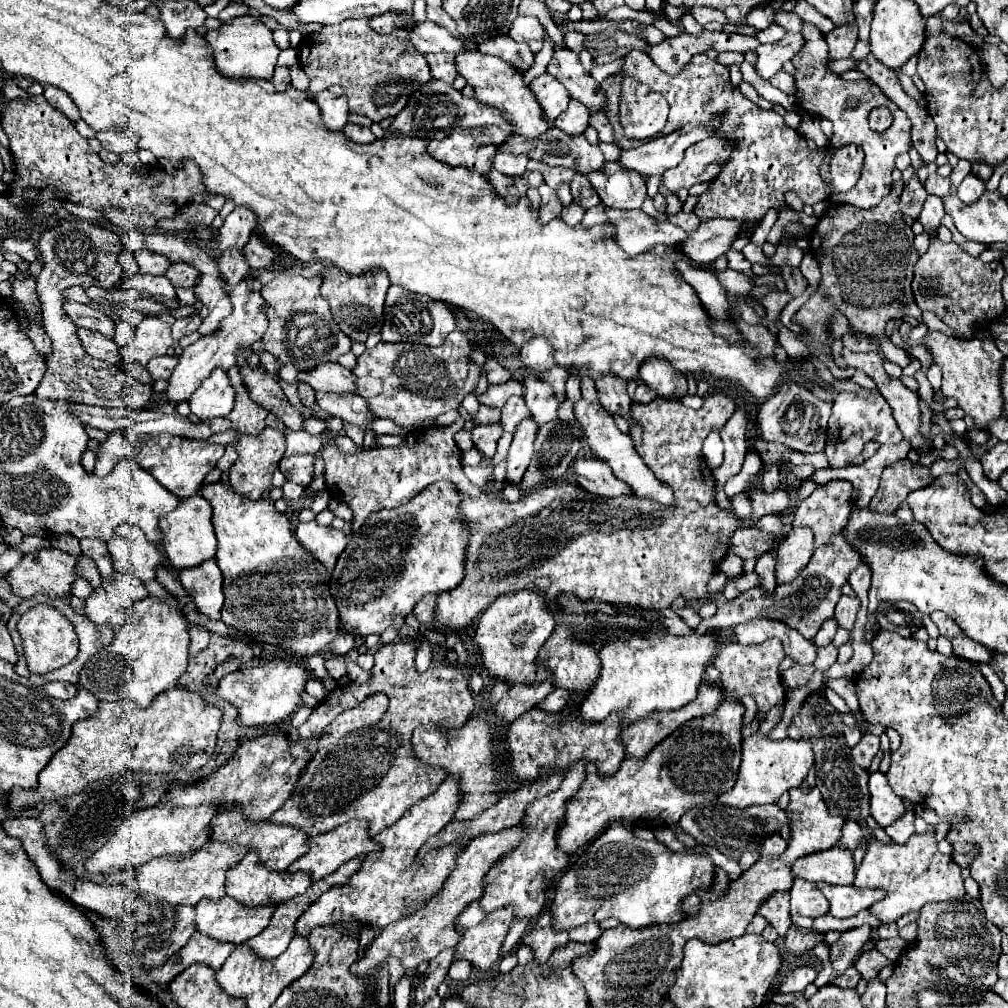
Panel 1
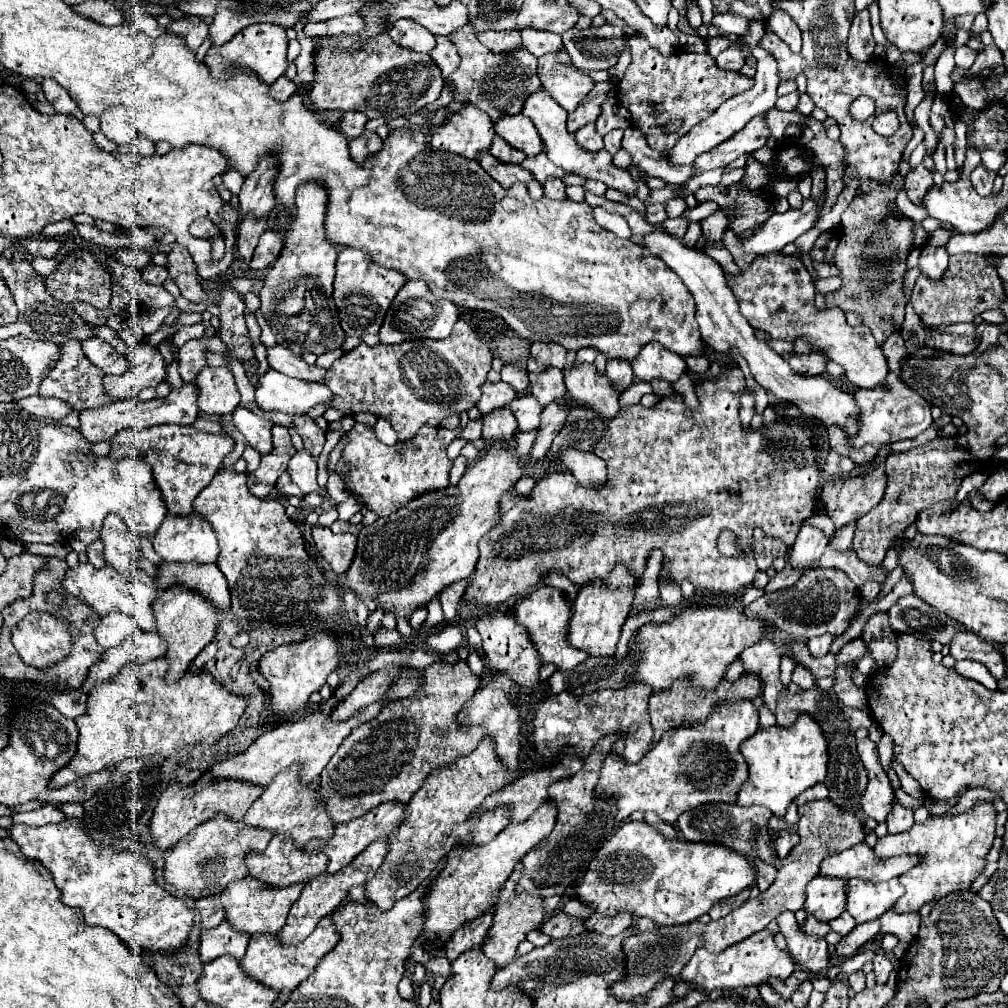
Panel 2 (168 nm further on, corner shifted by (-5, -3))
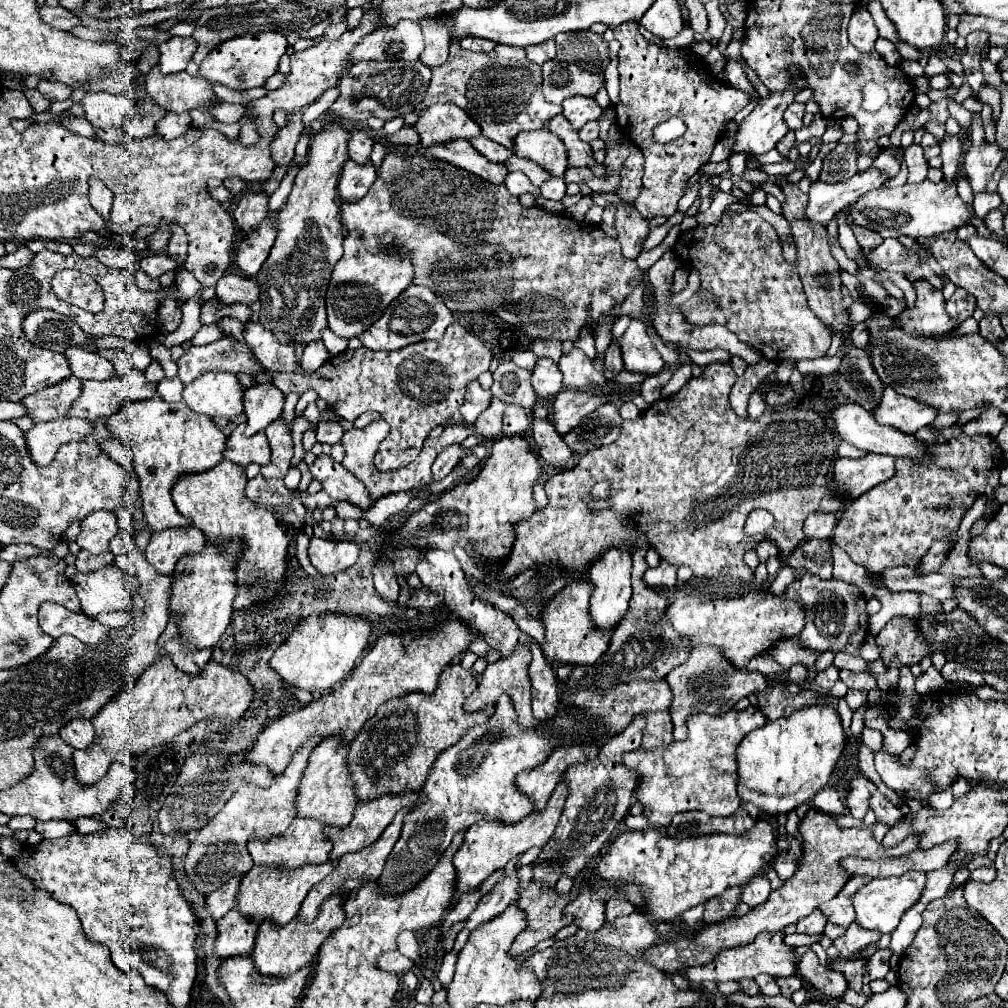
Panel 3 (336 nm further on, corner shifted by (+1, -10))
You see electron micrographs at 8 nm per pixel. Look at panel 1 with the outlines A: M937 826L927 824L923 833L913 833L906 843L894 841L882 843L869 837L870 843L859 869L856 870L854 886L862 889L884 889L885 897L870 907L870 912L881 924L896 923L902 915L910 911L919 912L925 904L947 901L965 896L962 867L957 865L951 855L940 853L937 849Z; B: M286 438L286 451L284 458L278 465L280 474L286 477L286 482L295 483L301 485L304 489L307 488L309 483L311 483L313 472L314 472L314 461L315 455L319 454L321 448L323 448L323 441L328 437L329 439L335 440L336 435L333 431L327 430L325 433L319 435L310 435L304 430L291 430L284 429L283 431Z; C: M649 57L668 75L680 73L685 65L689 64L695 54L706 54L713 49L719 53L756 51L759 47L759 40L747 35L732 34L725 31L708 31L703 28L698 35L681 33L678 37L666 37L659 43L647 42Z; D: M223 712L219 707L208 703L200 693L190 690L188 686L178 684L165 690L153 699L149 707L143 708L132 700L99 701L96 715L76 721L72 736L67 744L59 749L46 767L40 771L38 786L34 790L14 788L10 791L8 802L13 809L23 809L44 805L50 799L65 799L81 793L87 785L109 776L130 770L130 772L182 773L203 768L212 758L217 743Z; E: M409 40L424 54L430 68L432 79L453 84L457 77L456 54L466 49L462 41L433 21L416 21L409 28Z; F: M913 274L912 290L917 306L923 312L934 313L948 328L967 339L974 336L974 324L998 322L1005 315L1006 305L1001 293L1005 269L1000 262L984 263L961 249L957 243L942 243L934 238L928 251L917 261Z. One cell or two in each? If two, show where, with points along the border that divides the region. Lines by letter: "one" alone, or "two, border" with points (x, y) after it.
A: one
B: two, border (314, 456), (310, 453), (293, 453), (284, 458)
C: one
D: one
E: two, border (424, 54), (442, 51), (455, 54)
F: one

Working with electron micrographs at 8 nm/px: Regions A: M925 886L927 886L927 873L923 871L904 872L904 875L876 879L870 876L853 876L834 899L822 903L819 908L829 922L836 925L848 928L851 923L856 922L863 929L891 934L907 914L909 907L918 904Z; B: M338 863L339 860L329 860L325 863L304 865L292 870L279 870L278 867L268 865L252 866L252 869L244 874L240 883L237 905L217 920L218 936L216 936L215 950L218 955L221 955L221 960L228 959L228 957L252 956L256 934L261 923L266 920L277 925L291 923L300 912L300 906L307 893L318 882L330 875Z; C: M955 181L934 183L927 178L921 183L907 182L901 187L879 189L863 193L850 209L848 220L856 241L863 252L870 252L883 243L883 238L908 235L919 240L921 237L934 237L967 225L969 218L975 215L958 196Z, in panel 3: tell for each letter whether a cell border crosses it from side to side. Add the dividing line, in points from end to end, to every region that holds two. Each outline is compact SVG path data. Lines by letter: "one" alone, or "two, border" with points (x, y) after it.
A: two, border (871, 878), (853, 895), (852, 903), (855, 921)
B: two, border (235, 907), (247, 916), (261, 922)
C: two, border (851, 225), (864, 226), (873, 230), (882, 238)

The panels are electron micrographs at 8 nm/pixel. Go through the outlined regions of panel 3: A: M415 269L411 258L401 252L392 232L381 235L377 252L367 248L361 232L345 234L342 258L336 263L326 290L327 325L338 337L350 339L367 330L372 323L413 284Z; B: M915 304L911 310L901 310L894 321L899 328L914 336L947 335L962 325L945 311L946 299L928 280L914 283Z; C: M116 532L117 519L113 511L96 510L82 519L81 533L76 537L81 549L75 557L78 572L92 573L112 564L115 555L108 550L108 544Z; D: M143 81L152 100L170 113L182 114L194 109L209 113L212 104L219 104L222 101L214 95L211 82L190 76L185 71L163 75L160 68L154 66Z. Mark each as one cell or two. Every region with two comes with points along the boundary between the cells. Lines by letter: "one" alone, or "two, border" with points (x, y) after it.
A: one
B: one
C: two, border (81, 550), (85, 549), (92, 554), (99, 554), (107, 550)
D: one

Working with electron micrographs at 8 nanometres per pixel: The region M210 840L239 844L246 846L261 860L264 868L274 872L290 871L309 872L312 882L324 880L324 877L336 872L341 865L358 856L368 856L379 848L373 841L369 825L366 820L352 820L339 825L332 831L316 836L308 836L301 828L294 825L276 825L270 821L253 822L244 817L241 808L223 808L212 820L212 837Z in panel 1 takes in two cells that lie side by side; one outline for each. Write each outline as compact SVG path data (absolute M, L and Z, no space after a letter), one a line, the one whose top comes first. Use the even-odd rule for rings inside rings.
M223 808L212 820L212 837L210 840L225 842L226 844L239 844L246 846L261 860L264 868L283 872L288 870L289 865L302 857L310 848L310 836L301 828L294 828L294 825L276 825L270 821L253 822L244 817L241 808Z
M352 820L344 823L344 825L339 825L332 831L310 836L310 848L306 850L302 857L298 857L297 861L289 865L288 871L291 873L309 872L312 882L324 880L324 877L336 872L347 861L358 856L368 856L368 853L373 853L378 848L379 844L373 841L366 820Z

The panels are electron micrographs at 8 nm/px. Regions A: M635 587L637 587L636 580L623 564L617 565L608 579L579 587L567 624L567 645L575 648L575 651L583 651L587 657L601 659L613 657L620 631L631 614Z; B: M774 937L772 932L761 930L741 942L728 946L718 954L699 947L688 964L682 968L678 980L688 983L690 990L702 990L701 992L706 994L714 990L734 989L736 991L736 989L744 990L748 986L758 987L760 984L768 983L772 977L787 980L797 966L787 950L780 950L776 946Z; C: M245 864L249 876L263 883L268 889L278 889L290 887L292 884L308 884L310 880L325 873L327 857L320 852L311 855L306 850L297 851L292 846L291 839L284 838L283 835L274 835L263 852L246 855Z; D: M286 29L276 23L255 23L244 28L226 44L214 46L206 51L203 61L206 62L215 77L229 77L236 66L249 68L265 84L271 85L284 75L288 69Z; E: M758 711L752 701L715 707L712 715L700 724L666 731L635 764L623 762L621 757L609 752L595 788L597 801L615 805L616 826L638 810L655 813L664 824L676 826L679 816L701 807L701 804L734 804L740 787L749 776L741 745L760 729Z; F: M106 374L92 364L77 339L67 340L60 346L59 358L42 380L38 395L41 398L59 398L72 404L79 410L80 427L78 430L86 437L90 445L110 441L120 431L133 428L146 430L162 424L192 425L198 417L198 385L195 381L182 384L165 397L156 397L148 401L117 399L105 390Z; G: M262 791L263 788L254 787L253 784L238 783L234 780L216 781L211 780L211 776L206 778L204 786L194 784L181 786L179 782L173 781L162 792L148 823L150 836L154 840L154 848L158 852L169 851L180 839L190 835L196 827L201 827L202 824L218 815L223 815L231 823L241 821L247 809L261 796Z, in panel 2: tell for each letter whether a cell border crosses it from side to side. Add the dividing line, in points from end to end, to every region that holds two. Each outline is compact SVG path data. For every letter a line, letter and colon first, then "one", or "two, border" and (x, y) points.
A: one
B: one
C: one
D: one
E: one
F: two, border (117, 401), (108, 403), (103, 407), (79, 411)
G: one

